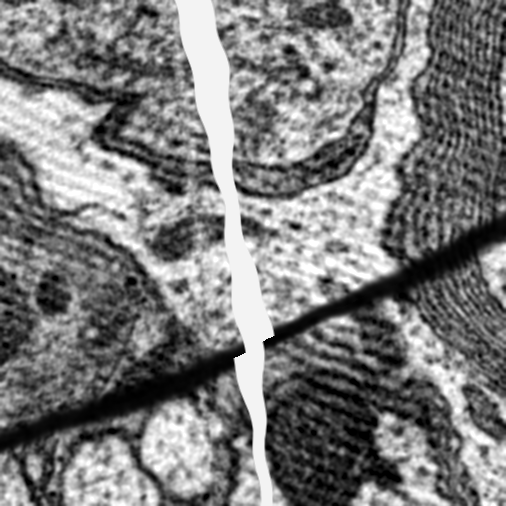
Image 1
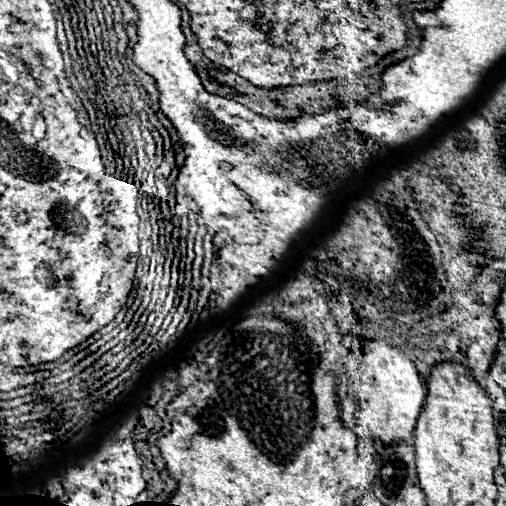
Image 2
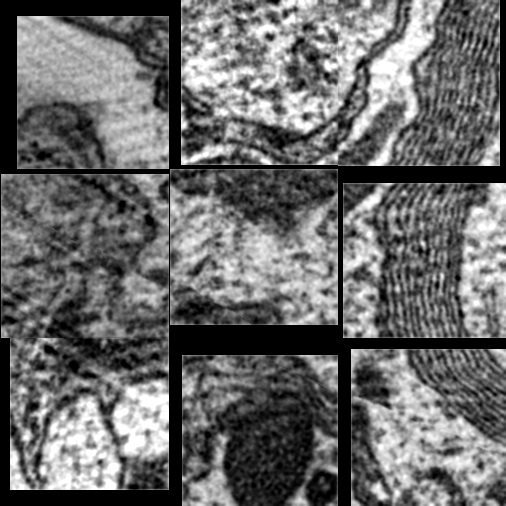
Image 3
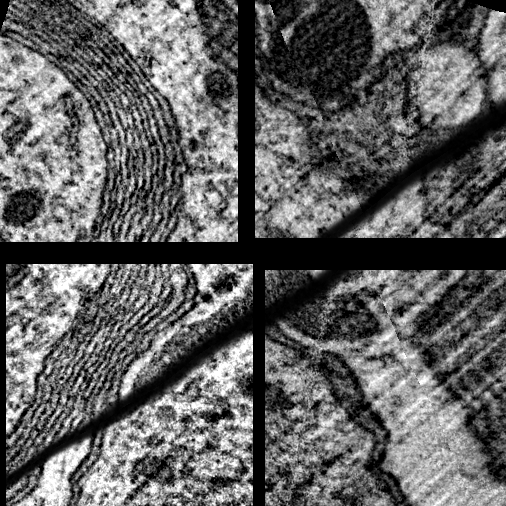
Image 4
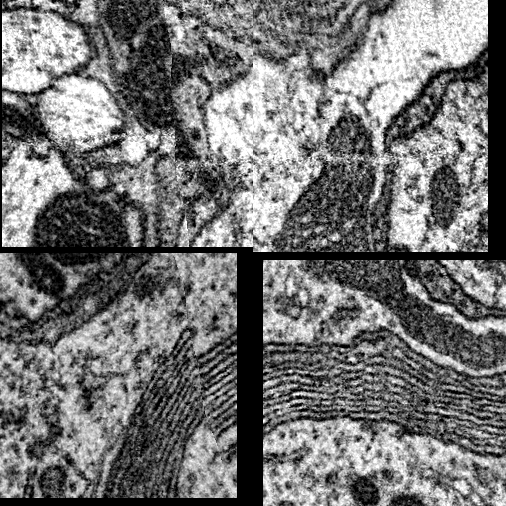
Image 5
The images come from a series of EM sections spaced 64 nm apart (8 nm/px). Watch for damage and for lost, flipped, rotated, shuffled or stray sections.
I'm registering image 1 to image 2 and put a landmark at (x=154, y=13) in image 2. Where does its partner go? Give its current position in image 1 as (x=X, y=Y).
(x=401, y=85)

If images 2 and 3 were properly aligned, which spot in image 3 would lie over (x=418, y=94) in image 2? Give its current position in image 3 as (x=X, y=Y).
(x=163, y=145)

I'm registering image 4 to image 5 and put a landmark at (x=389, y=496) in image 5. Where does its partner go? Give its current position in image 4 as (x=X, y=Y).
(x=4, y=236)

